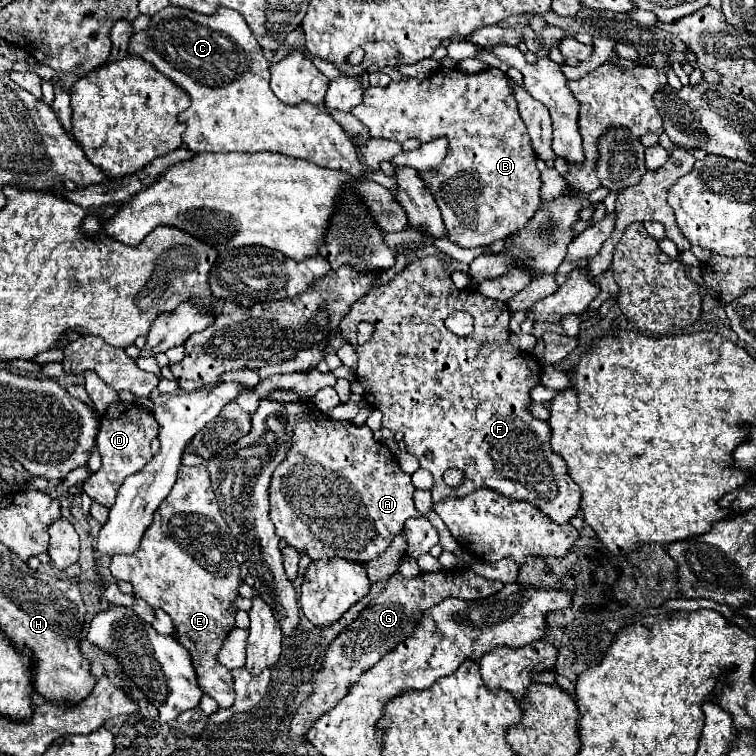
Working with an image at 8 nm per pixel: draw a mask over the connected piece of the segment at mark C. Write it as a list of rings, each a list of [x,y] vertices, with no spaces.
[[[169,5],[165,11],[159,11],[151,17],[145,31],[139,31],[131,37],[129,55],[139,55],[147,63],[153,63],[157,71],[161,71],[165,77],[169,77],[191,95],[191,107],[179,115],[179,121],[187,125],[183,133],[183,143],[193,153],[281,153],[287,157],[311,161],[325,169],[345,171],[353,177],[355,183],[367,179],[365,173],[373,171],[371,167],[361,163],[361,153],[327,111],[321,111],[321,107],[313,107],[311,103],[289,107],[275,97],[269,87],[269,61],[263,57],[263,49],[259,47],[255,35],[249,31],[249,25],[237,11],[219,7],[215,15],[197,15],[195,11],[185,11]]]

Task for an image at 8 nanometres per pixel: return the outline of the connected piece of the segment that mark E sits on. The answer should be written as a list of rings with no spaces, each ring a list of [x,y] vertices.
[[[181,465],[177,481],[155,511],[141,547],[135,553],[112,556],[109,565],[115,579],[129,581],[135,595],[151,607],[161,607],[173,619],[173,637],[189,651],[197,685],[205,695],[213,697],[221,709],[235,703],[231,671],[217,661],[225,635],[235,629],[235,599],[243,583],[239,563],[235,561],[235,547],[237,539],[221,517],[207,467]]]

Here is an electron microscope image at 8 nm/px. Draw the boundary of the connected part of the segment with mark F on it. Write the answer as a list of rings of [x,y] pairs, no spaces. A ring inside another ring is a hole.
[[[425,257],[425,259],[419,259],[419,261],[415,261],[415,263],[409,263],[409,265],[407,265],[401,273],[397,273],[387,285],[373,289],[371,293],[367,293],[365,297],[361,297],[359,301],[353,303],[353,307],[349,309],[349,313],[345,315],[345,319],[339,323],[343,335],[349,339],[349,343],[351,343],[351,345],[357,343],[357,325],[359,325],[361,321],[369,321],[369,323],[375,327],[371,339],[369,339],[365,345],[357,345],[359,365],[357,365],[357,369],[355,369],[355,375],[357,375],[357,381],[365,387],[363,397],[365,397],[365,401],[367,401],[369,405],[371,405],[371,397],[373,397],[373,407],[383,413],[381,425],[383,425],[385,429],[389,429],[391,433],[401,433],[401,431],[403,431],[403,441],[405,441],[405,445],[407,445],[407,451],[419,459],[419,463],[421,463],[423,469],[431,471],[431,475],[433,475],[433,487],[431,487],[433,503],[439,503],[441,499],[447,499],[447,497],[461,497],[461,495],[467,495],[467,493],[471,493],[471,491],[475,491],[475,489],[487,487],[487,489],[493,489],[493,491],[497,491],[497,493],[501,493],[501,495],[505,495],[505,497],[511,497],[511,499],[525,499],[525,501],[537,505],[541,511],[545,511],[545,515],[549,515],[553,521],[557,521],[557,523],[567,523],[567,521],[571,521],[571,519],[579,513],[581,489],[579,489],[579,485],[569,477],[567,465],[565,465],[563,457],[559,457],[559,455],[553,453],[553,449],[551,449],[551,443],[549,443],[549,439],[551,439],[551,427],[549,427],[549,423],[547,423],[547,421],[539,421],[539,419],[535,419],[535,417],[529,413],[529,405],[531,405],[529,393],[531,393],[533,387],[541,385],[541,371],[543,371],[543,367],[541,367],[539,359],[535,359],[533,353],[525,353],[525,351],[521,351],[521,349],[517,349],[517,347],[513,347],[513,345],[509,343],[511,331],[509,331],[509,307],[507,307],[507,303],[503,303],[503,301],[493,301],[493,299],[489,299],[489,297],[485,297],[485,295],[481,295],[481,293],[477,293],[477,291],[473,291],[473,289],[457,289],[457,287],[453,285],[453,281],[451,281],[451,273],[453,273],[453,269],[447,267],[439,257]],[[453,311],[467,311],[467,313],[471,313],[471,315],[475,317],[475,331],[473,331],[471,335],[459,337],[459,335],[453,335],[451,331],[447,331],[447,327],[443,325],[443,321],[445,321],[445,317],[447,317],[449,313],[453,313]],[[447,469],[459,469],[459,471],[463,471],[463,483],[457,485],[457,487],[447,487],[445,481],[443,481],[443,473],[445,473]]]

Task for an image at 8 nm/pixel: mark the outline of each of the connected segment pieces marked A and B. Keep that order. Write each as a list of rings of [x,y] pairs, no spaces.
[[[311,401],[285,403],[287,423],[293,427],[293,445],[287,459],[273,471],[269,485],[275,533],[301,555],[307,553],[313,561],[323,557],[341,557],[365,563],[389,547],[393,537],[403,531],[407,519],[419,517],[413,503],[415,487],[411,483],[411,475],[401,471],[397,457],[389,451],[389,447],[373,439],[373,431],[367,425],[355,427],[349,421],[335,421],[309,403]]]
[[[439,67],[433,75],[425,79],[391,81],[387,87],[369,87],[363,95],[363,103],[351,111],[363,125],[369,127],[373,137],[387,137],[400,142],[400,139],[419,139],[429,143],[437,137],[447,137],[447,155],[439,167],[417,171],[425,181],[429,193],[435,197],[439,211],[445,219],[448,240],[459,247],[483,247],[499,239],[505,239],[513,231],[525,227],[529,217],[541,205],[541,173],[535,167],[537,155],[529,143],[525,123],[517,111],[517,101],[509,79],[499,69],[485,69],[475,75],[467,75],[459,69]]]

